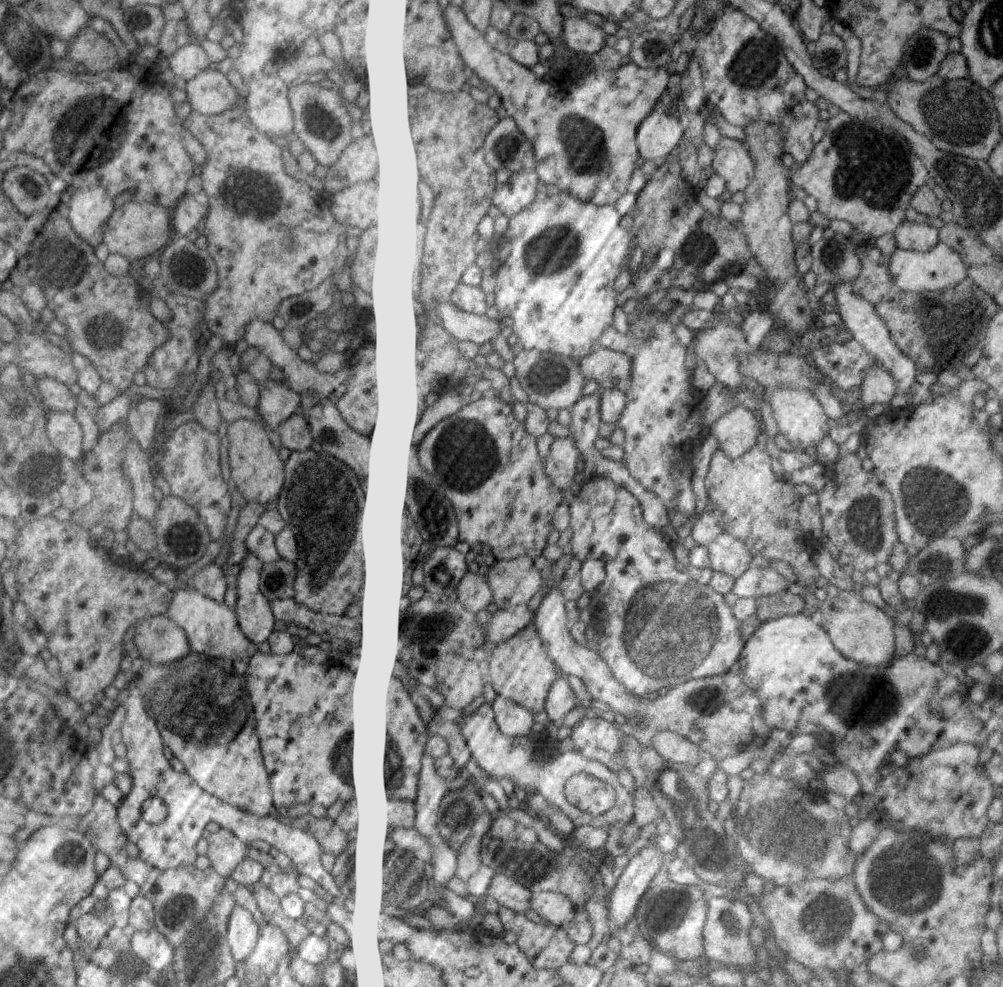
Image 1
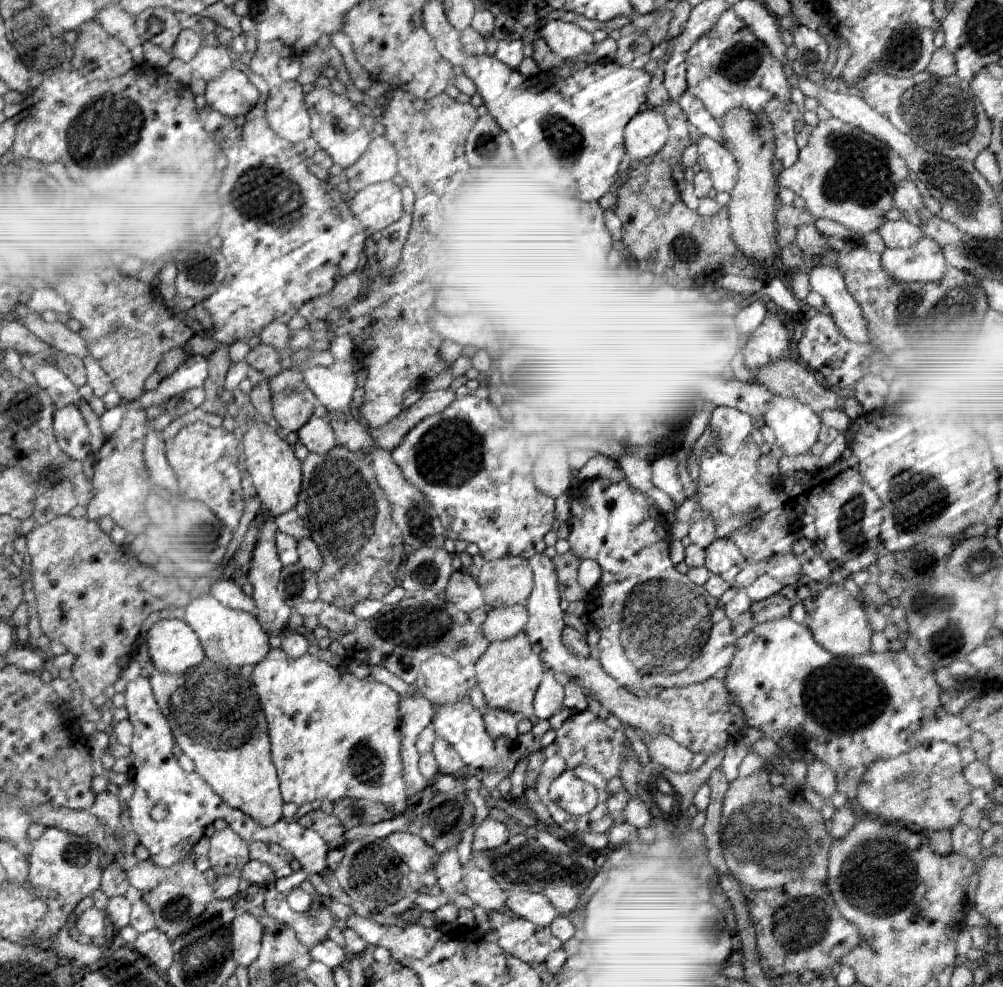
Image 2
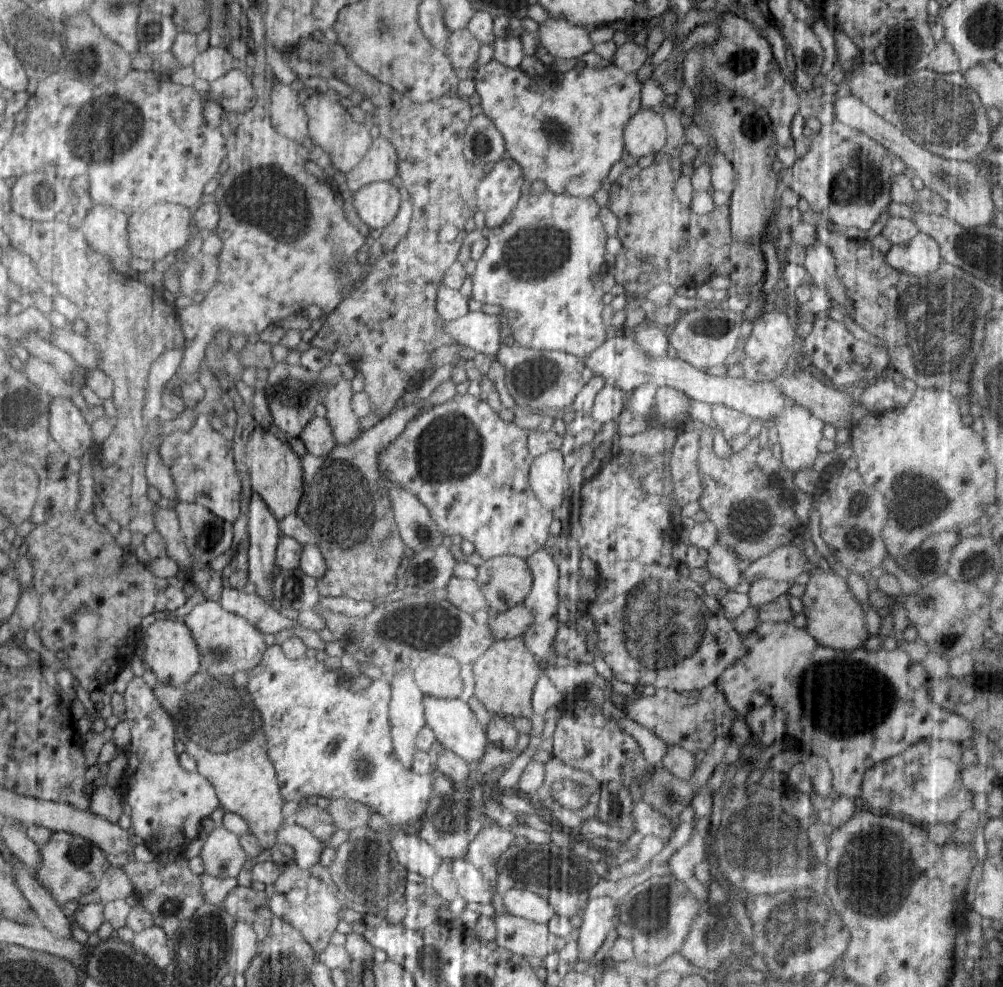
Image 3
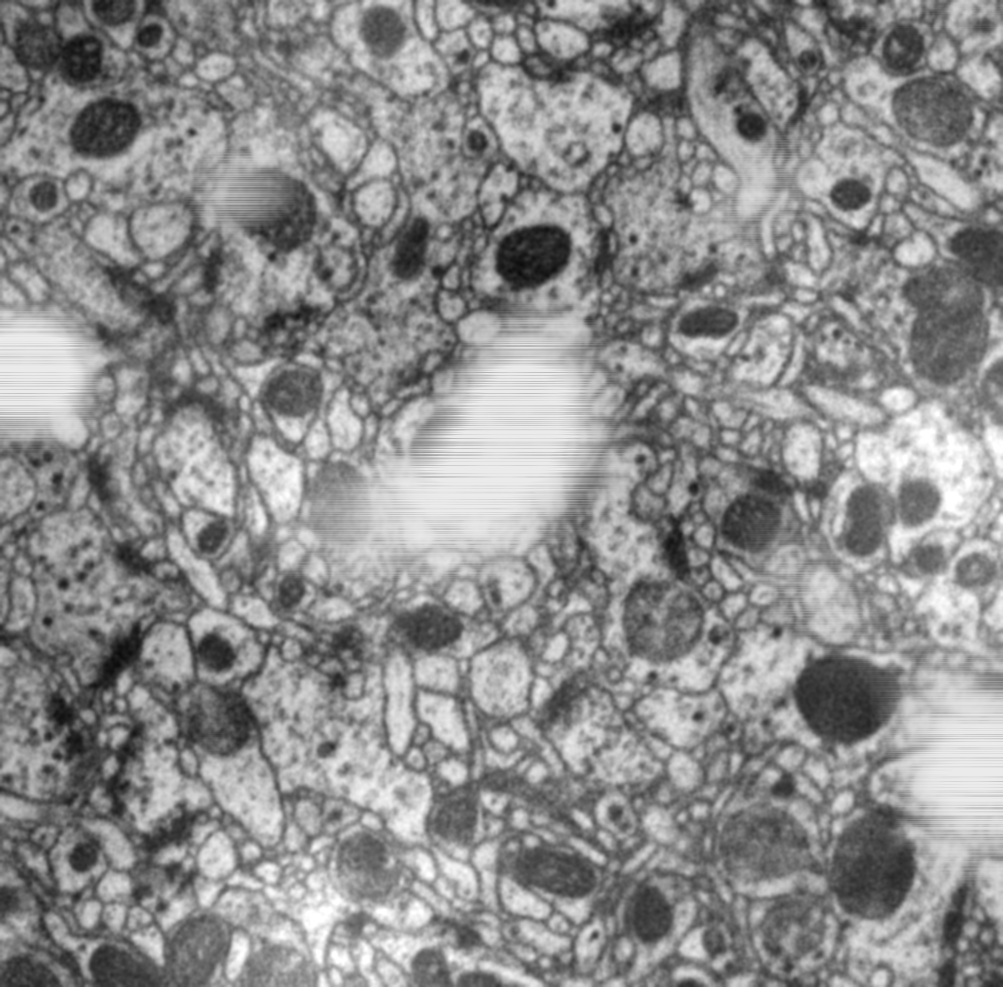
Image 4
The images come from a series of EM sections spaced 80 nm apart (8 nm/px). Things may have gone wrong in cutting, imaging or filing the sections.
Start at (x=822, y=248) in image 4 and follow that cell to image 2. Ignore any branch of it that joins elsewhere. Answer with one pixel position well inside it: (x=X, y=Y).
(x=828, y=281)

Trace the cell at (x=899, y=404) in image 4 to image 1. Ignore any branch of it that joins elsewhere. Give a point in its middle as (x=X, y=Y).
(x=880, y=387)

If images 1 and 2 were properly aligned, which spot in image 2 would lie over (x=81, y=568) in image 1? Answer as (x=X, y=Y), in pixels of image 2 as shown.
(x=96, y=568)

